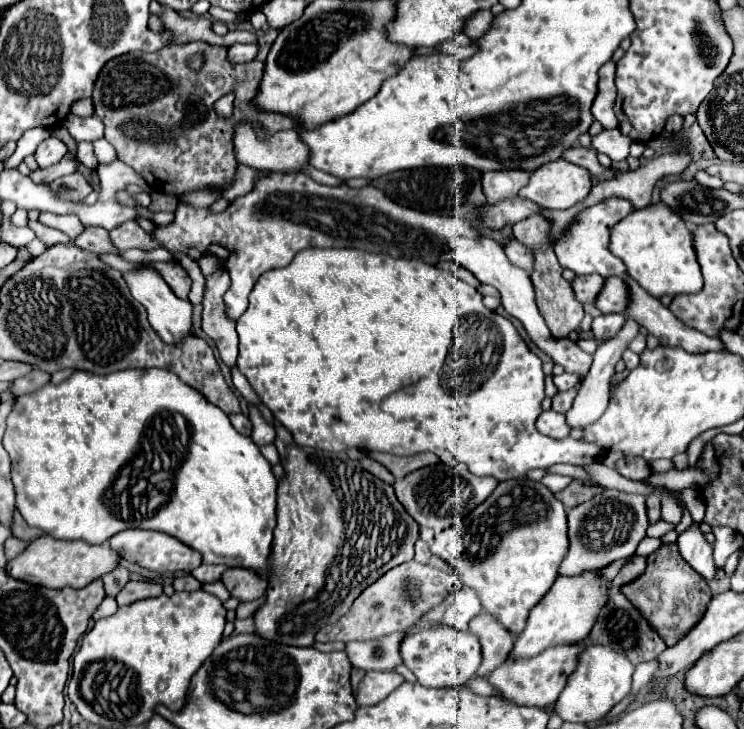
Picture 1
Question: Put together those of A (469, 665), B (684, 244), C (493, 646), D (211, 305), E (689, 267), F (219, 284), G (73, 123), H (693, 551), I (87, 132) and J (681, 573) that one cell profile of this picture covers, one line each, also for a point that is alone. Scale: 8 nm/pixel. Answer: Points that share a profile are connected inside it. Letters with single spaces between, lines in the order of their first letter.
A
B E
C
D F
G I
H
J

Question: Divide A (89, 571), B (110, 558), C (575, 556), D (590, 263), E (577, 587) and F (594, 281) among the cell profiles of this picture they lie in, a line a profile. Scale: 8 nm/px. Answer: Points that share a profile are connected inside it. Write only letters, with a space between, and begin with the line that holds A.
A B
C
D
E
F

